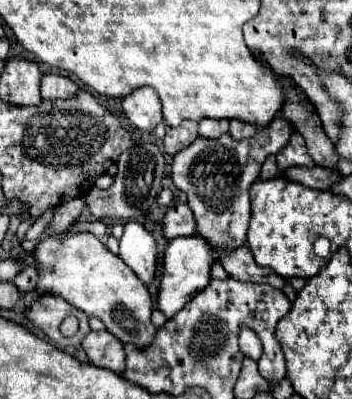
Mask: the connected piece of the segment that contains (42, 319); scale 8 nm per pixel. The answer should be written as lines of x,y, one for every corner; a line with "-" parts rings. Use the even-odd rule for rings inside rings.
40,296
40,300
34,302
32,308
26,310
26,316
34,322
34,326
38,326
46,336
50,336
60,346
72,346
72,344
76,346
90,332
90,328
88,328
88,316
84,312
76,310
72,304
60,300
60,298
-
68,314
74,314
80,320
80,330
72,338
64,338
60,334
60,324
62,324
62,320

